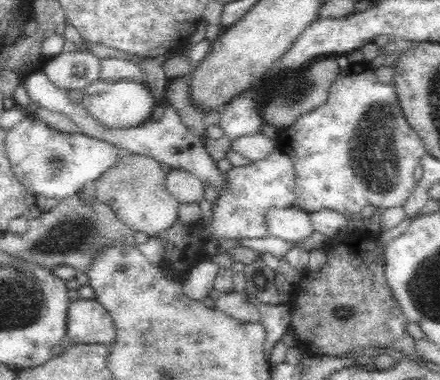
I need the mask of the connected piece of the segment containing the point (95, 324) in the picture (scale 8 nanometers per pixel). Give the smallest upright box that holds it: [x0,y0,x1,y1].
[66,298,116,344]

